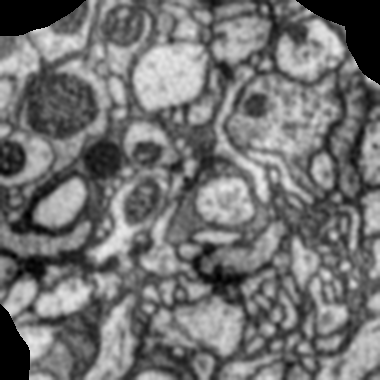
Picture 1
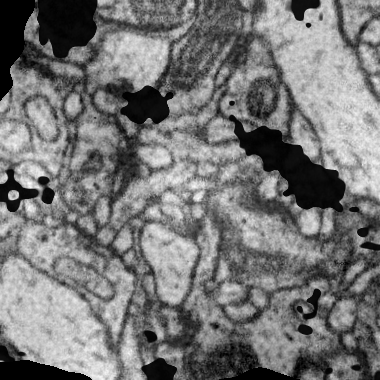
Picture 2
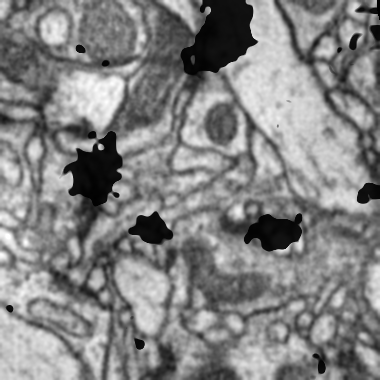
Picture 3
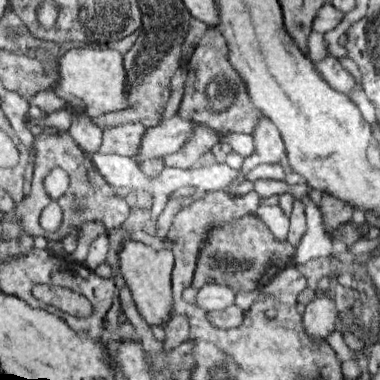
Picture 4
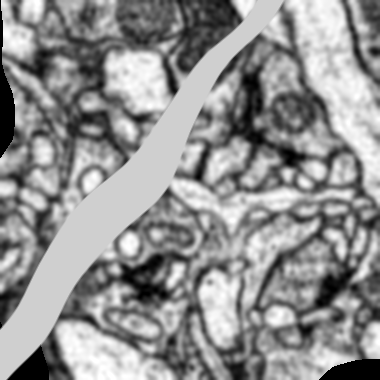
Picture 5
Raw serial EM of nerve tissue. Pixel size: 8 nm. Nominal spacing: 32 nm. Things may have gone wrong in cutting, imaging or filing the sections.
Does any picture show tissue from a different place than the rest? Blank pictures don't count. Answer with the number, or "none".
1

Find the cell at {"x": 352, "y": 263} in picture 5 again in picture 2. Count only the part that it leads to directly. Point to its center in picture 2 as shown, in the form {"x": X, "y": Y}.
{"x": 329, "y": 223}

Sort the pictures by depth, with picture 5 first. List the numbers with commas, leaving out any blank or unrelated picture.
5, 4, 2, 3

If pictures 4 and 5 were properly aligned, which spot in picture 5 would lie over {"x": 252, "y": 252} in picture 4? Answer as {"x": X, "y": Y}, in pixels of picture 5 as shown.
{"x": 314, "y": 270}

